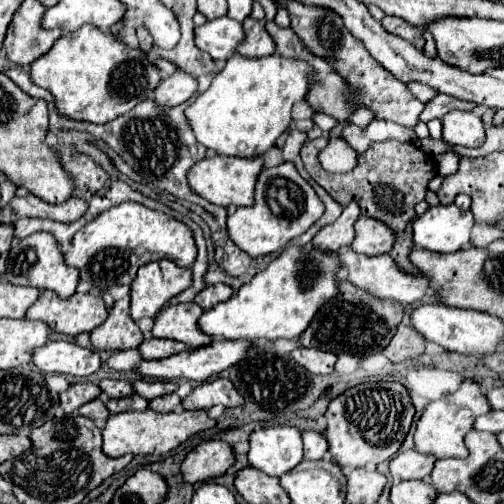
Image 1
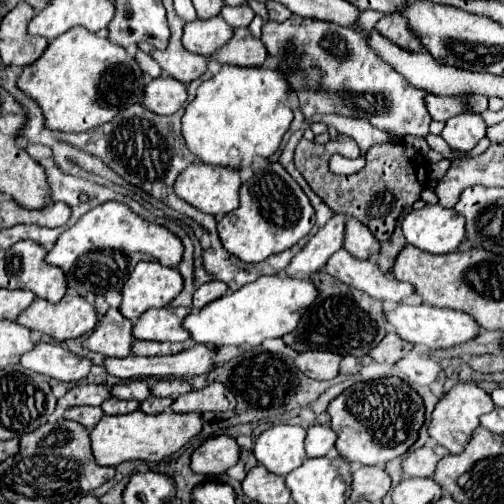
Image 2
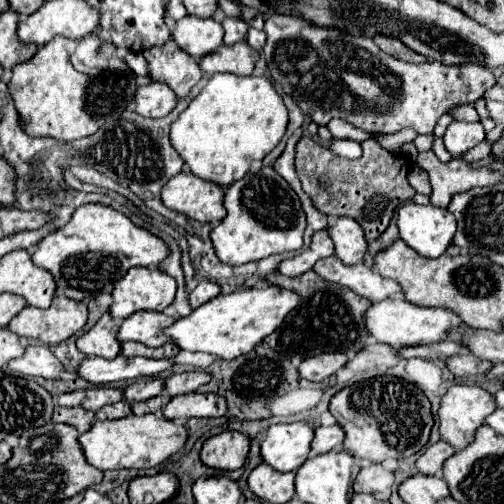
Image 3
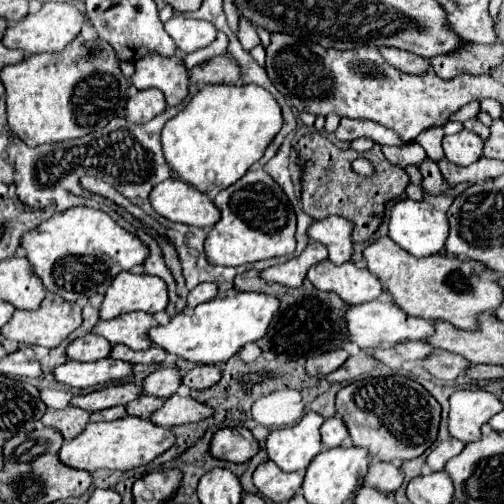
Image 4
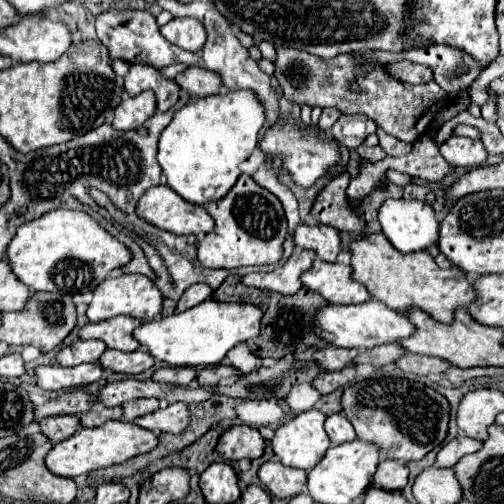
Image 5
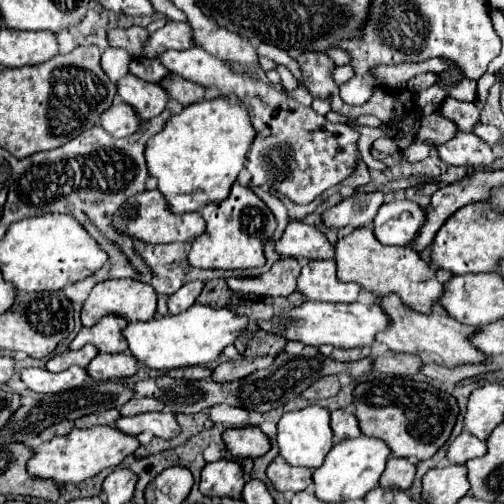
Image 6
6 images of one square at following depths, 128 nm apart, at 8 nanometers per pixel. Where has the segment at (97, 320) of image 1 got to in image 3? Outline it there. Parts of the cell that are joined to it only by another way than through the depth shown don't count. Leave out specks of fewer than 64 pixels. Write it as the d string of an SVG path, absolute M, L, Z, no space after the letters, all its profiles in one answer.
M56 294L52 306L46 310L26 306L8 324L8 330L18 336L38 338L44 344L60 344L74 336L88 320L88 308L84 302Z

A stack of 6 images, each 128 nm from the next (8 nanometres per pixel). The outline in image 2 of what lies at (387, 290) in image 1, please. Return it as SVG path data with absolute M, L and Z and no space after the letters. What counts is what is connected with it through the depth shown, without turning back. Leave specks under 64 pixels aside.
M340 250L328 258L326 272L330 276L338 278L340 282L344 282L352 288L358 288L358 290L366 292L368 296L382 300L382 302L398 304L402 298L414 294L412 284L400 282L400 280L380 272L380 268L370 260L356 260L346 250Z

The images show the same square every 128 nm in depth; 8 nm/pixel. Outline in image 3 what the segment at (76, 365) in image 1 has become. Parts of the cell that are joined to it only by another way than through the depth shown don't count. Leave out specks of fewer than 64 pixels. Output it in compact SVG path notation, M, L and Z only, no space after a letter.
M46 344L28 346L20 358L8 362L8 370L20 376L42 376L42 378L56 378L60 372L64 372L62 364Z

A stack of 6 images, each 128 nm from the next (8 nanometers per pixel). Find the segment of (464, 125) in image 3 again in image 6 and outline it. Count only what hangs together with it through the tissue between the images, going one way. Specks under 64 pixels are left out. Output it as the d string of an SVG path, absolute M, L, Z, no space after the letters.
M456 132L452 140L438 146L438 154L446 164L466 168L490 166L496 160L492 148L474 132Z

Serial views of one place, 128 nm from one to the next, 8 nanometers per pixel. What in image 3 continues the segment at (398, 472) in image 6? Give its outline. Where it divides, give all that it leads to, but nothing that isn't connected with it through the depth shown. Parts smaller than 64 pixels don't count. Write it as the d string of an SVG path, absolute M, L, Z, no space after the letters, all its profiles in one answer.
M370 464L362 468L354 482L354 492L374 494L378 500L388 500L394 484L394 472L386 470L382 464Z

